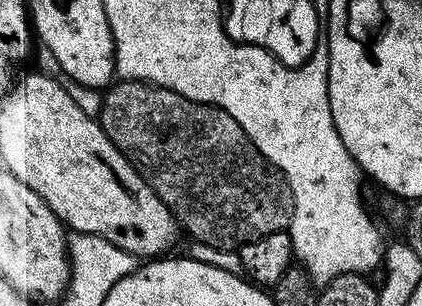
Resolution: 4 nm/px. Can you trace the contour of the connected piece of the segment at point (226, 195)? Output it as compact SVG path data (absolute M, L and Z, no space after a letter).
M122 80L117 83L109 85L111 88L102 100L102 109L96 112L96 119L104 134L108 134L111 142L146 179L148 186L152 186L164 206L168 206L181 231L185 235L187 232L191 241L213 248L226 248L226 240L235 240L235 245L241 246L289 229L294 213L290 183L274 165L263 158L248 134L244 134L240 122L236 122L215 104L198 104L170 88L159 88L156 84L141 80Z

